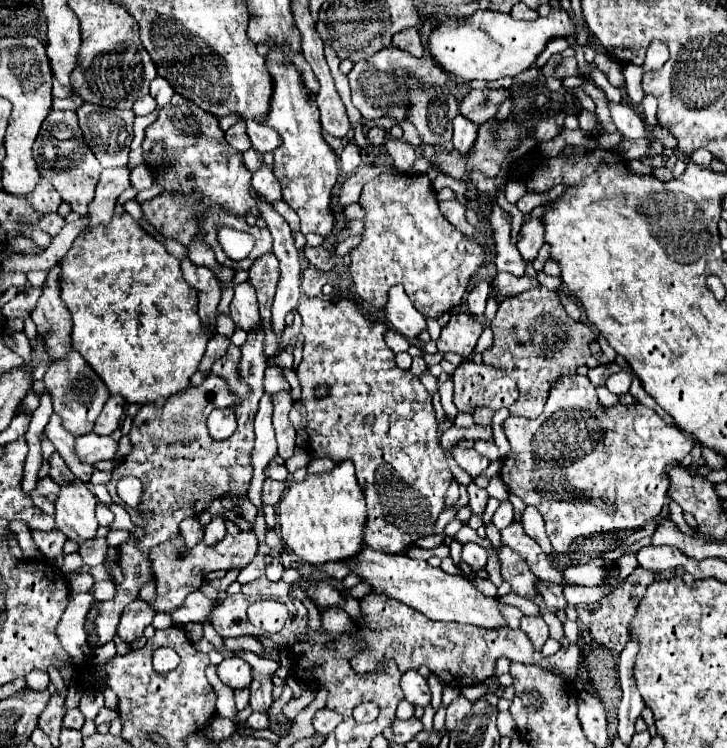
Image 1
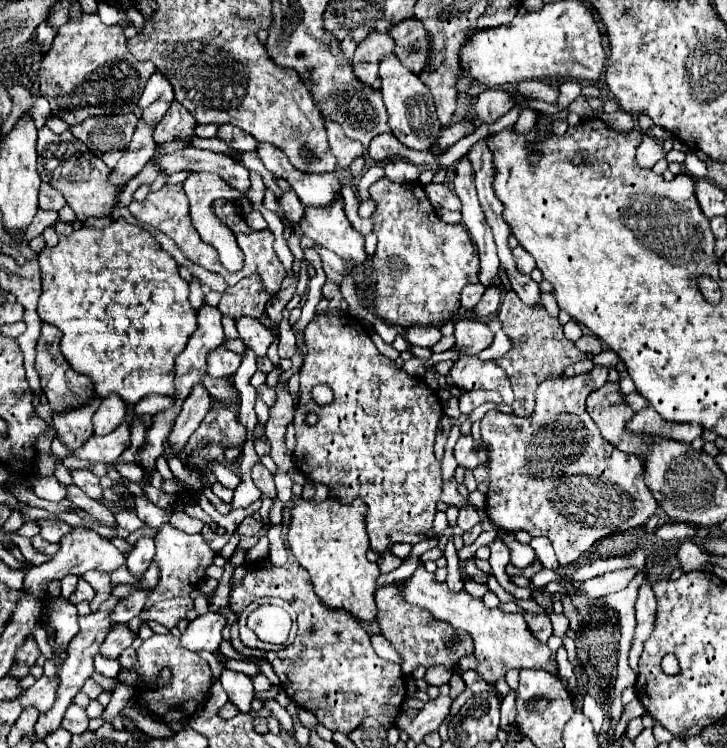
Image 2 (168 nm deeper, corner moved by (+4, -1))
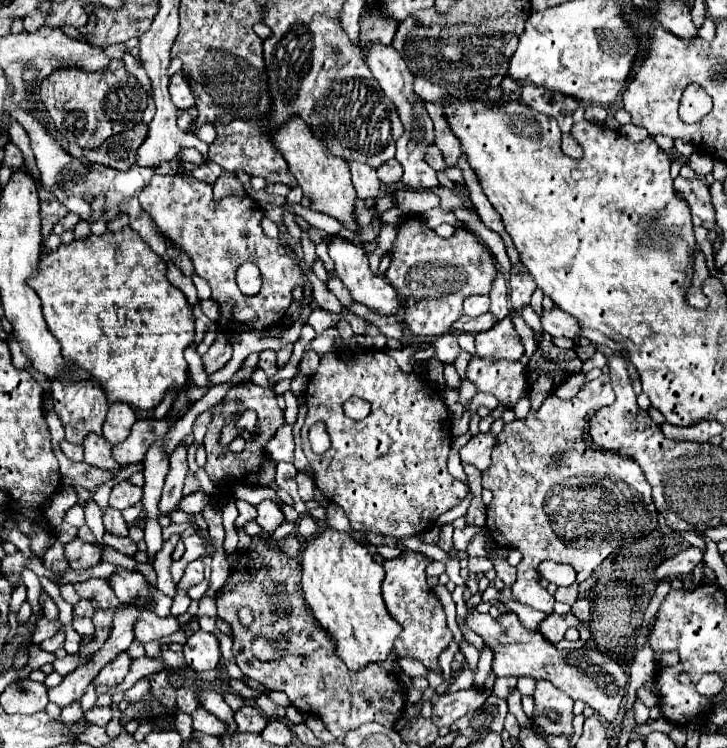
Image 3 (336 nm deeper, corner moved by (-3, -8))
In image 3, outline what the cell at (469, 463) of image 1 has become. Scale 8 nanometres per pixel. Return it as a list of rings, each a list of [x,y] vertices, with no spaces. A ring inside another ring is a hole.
[[[477,433],[465,447],[461,447],[461,461],[475,465],[479,471],[485,471],[491,465],[491,451],[495,445],[497,437],[493,433]]]

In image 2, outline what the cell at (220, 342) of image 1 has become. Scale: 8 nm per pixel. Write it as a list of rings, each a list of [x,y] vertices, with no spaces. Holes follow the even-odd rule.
[[[196,384],[192,388],[190,396],[186,396],[186,400],[182,404],[182,412],[178,414],[178,420],[174,422],[174,428],[168,436],[174,456],[178,456],[178,452],[184,448],[186,440],[190,438],[190,432],[194,432],[194,428],[198,428],[202,418],[208,414],[210,402],[212,402],[212,396],[204,384]]]

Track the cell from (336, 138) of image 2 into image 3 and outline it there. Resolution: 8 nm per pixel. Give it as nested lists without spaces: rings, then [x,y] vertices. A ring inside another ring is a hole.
[[[349,163],[351,175],[353,175],[353,185],[357,191],[359,199],[377,199],[381,191],[381,183],[377,179],[377,173],[373,167],[367,163]]]

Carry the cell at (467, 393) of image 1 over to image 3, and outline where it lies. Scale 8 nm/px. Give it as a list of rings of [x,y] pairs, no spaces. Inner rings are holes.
[[[473,357],[467,365],[467,379],[477,385],[477,391],[493,393],[499,403],[509,405],[515,405],[529,385],[525,365],[507,359]]]

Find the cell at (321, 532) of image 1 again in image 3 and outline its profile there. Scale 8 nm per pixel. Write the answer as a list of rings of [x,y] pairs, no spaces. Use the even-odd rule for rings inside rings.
[[[327,529],[315,535],[303,555],[301,555],[301,565],[303,565],[303,593],[305,599],[319,621],[319,625],[329,633],[329,637],[335,641],[335,651],[339,659],[349,667],[349,671],[361,671],[369,663],[383,663],[389,659],[393,651],[393,641],[401,633],[401,625],[389,615],[383,597],[381,597],[381,583],[383,583],[383,567],[373,561],[369,549],[361,543],[357,543],[351,535]]]

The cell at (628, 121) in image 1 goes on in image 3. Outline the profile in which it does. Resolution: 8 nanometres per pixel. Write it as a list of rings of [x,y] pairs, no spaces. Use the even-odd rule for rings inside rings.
[[[633,123],[623,125],[623,127],[621,127],[621,135],[625,135],[625,137],[631,139],[631,141],[643,141],[645,137],[649,137],[649,133],[647,133],[643,127],[637,127],[637,125],[633,125]]]

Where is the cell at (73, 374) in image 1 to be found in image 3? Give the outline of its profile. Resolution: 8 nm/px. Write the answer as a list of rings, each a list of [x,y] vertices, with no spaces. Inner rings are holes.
[[[95,433],[89,435],[83,443],[85,447],[85,463],[89,463],[91,467],[97,467],[97,469],[105,469],[105,471],[111,471],[111,473],[119,473],[123,467],[117,465],[117,461],[113,459],[111,455],[111,445],[105,443],[103,437],[97,437]]]

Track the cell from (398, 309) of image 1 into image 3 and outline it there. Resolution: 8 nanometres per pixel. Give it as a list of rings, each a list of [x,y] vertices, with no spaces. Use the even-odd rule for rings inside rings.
[[[441,335],[441,337],[437,337],[433,347],[435,347],[435,353],[437,353],[437,357],[439,357],[439,361],[443,365],[453,365],[457,355],[459,355],[459,351],[461,351],[455,335]]]

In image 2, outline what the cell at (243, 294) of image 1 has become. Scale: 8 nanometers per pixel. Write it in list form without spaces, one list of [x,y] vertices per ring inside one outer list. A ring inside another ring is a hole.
[[[240,316],[236,320],[236,328],[238,328],[238,334],[244,340],[244,344],[248,348],[252,348],[256,352],[256,356],[266,354],[268,346],[272,344],[272,334],[260,320],[254,320],[252,316]]]

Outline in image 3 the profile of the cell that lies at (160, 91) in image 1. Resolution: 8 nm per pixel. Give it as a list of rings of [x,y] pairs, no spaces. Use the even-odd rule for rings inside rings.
[[[177,71],[175,75],[171,75],[169,93],[171,93],[171,99],[177,109],[191,109],[195,105],[195,97],[189,89],[189,81],[185,79],[183,71]]]

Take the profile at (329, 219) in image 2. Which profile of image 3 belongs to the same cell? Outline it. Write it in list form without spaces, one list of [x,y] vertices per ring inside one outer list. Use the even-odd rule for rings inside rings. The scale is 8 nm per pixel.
[[[331,239],[329,255],[335,261],[337,277],[345,283],[345,287],[351,291],[351,295],[357,303],[363,303],[365,307],[369,307],[371,311],[375,311],[379,315],[397,315],[397,311],[401,309],[401,299],[399,299],[397,291],[385,279],[371,273],[369,261],[361,247],[355,247],[351,241],[345,241],[345,239]]]

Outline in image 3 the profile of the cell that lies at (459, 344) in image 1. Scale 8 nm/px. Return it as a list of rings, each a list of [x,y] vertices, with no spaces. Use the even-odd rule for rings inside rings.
[[[505,317],[493,329],[475,335],[475,347],[479,357],[495,357],[511,361],[519,361],[525,353],[521,337],[517,335],[511,323],[511,317]]]

